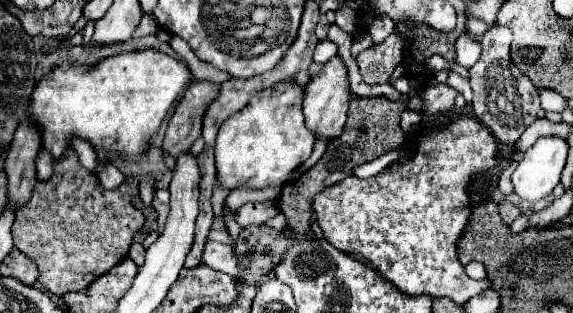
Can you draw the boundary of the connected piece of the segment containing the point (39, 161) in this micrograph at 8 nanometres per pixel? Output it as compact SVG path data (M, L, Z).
M39 150L35 158L35 170L37 170L37 180L49 180L53 174L53 158L47 154L47 150Z

